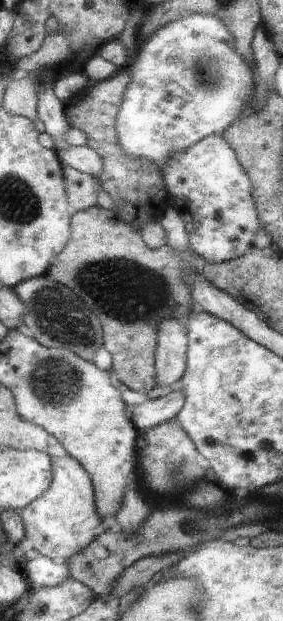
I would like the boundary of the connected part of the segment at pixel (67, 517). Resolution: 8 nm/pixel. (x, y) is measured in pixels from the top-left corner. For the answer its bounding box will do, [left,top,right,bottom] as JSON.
[20,453,102,562]

